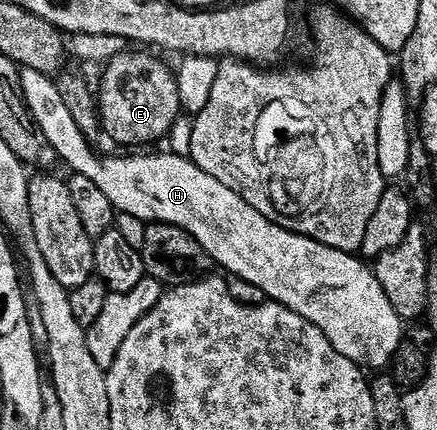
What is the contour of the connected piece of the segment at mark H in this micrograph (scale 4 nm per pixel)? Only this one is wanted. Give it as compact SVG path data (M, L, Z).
M36 70L19 71L20 76L20 90L24 93L24 102L28 105L28 112L32 115L32 120L36 124L37 130L44 135L44 138L54 148L57 159L61 163L65 162L69 166L69 171L72 174L81 174L87 179L92 180L94 184L102 190L103 195L110 200L110 204L116 212L122 214L129 214L137 217L138 220L144 223L165 222L168 225L176 225L180 229L184 229L197 243L205 250L209 259L213 263L216 262L224 270L229 270L227 273L234 278L241 278L246 280L246 284L254 284L254 288L258 288L264 294L265 299L276 302L280 306L290 308L290 312L298 312L298 316L302 316L310 324L314 324L326 336L326 340L330 340L330 344L334 344L334 348L338 352L342 352L342 356L346 356L346 360L350 360L354 365L363 368L365 371L380 372L380 370L389 365L394 356L394 352L398 352L400 343L405 341L406 334L404 334L405 323L398 316L398 312L394 312L394 306L390 304L390 300L386 300L386 292L382 292L382 284L378 284L373 267L367 261L361 260L355 253L347 254L338 248L330 248L326 244L318 244L318 240L307 238L301 234L290 232L286 228L282 228L278 224L274 224L270 220L266 220L266 216L259 214L254 207L246 200L242 200L242 196L236 191L226 188L226 184L222 184L222 180L214 180L214 176L210 176L206 172L202 172L202 168L198 168L192 163L191 157L183 158L171 152L163 152L164 154L144 154L148 152L136 152L133 158L99 158L97 151L89 145L85 136L78 130L74 119L70 116L69 109L65 107L65 102L59 95L59 88L57 83L53 81L47 74L40 74Z

